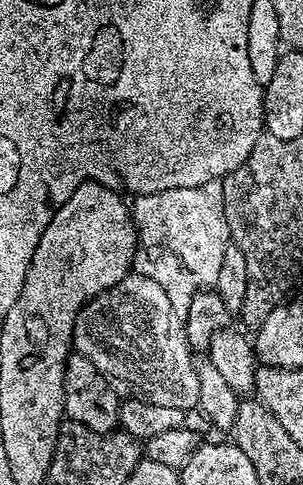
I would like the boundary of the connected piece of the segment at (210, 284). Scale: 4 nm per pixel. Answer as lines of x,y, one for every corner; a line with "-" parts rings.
208,181
199,187
175,187
171,191
142,193
131,201
131,220
137,227
136,272
147,279
155,279
167,293
171,307
179,314
189,312
193,298
202,291
214,288
219,279
219,267
223,267
223,255
231,244
227,215
223,211
223,187
221,181

